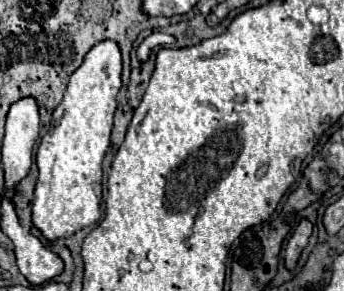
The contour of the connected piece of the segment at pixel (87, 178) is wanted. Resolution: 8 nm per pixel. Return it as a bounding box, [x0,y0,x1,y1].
[33,39,121,241]

